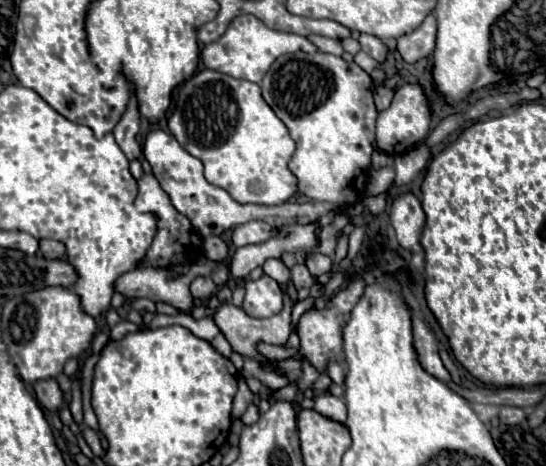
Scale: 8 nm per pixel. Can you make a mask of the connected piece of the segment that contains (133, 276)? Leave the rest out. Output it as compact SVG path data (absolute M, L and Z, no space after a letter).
M213 261L205 265L193 265L189 273L171 279L165 267L139 267L121 275L115 283L115 291L125 297L147 297L151 301L165 301L179 309L181 313L191 313L197 307L197 299L189 293L189 283L193 275L211 275Z

